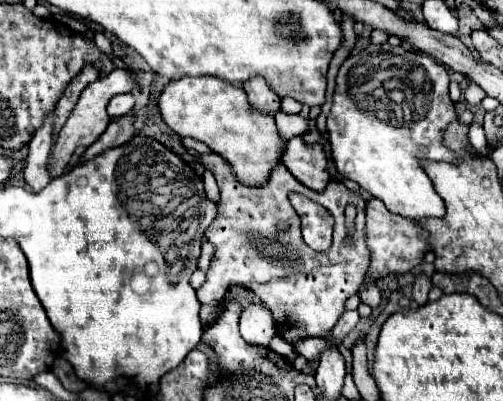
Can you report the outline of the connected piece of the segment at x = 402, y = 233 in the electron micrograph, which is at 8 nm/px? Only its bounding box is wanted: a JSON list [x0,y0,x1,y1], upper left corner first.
[359,198,431,308]

